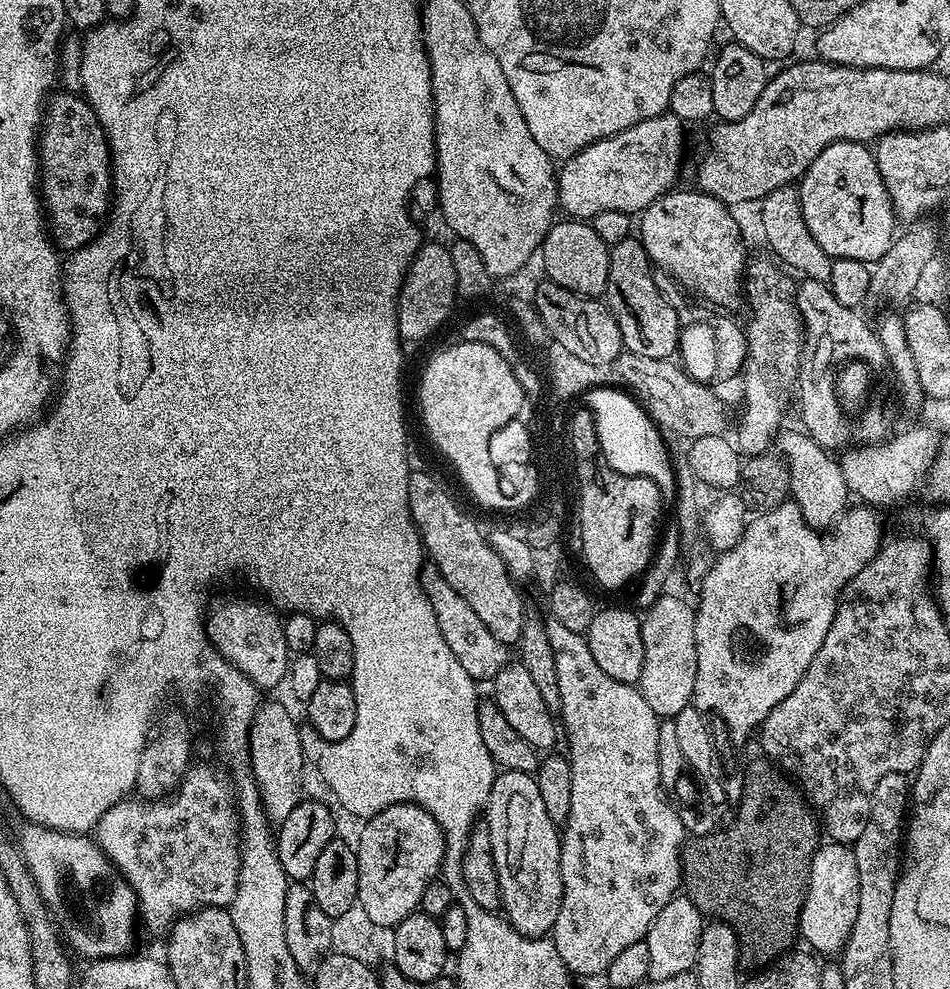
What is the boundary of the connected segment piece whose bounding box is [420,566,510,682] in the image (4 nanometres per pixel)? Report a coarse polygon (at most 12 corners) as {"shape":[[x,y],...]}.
{"shape":[[421,567],[420,581],[462,670],[495,681],[509,645],[490,634],[470,602]]}

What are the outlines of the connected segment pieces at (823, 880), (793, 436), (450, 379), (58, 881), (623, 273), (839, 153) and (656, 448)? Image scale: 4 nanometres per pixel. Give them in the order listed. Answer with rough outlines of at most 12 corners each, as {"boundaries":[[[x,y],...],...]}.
{"boundaries":[[[821,843],[810,866],[799,939],[844,951],[858,918],[858,866]],[[803,430],[781,431],[790,496],[831,529],[850,504],[837,457]],[[461,339],[420,376],[420,416],[484,508],[505,507],[486,445],[522,386]],[[88,834],[14,843],[67,947],[129,955],[136,895]],[[639,239],[611,245],[606,303],[621,342],[669,359],[682,319]],[[868,144],[826,146],[800,177],[828,256],[871,265],[898,232]],[[595,386],[594,414],[604,461],[650,478],[661,501],[675,501],[665,437],[644,405]]]}

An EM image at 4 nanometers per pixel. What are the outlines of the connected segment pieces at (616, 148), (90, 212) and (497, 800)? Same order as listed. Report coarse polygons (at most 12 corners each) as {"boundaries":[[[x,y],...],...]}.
{"boundaries":[[[646,118],[559,165],[585,222],[639,214],[677,187],[685,121]],[[83,95],[40,125],[38,191],[71,254],[110,215],[112,153]],[[531,773],[484,808],[501,909],[520,935],[561,909],[559,827]]]}

